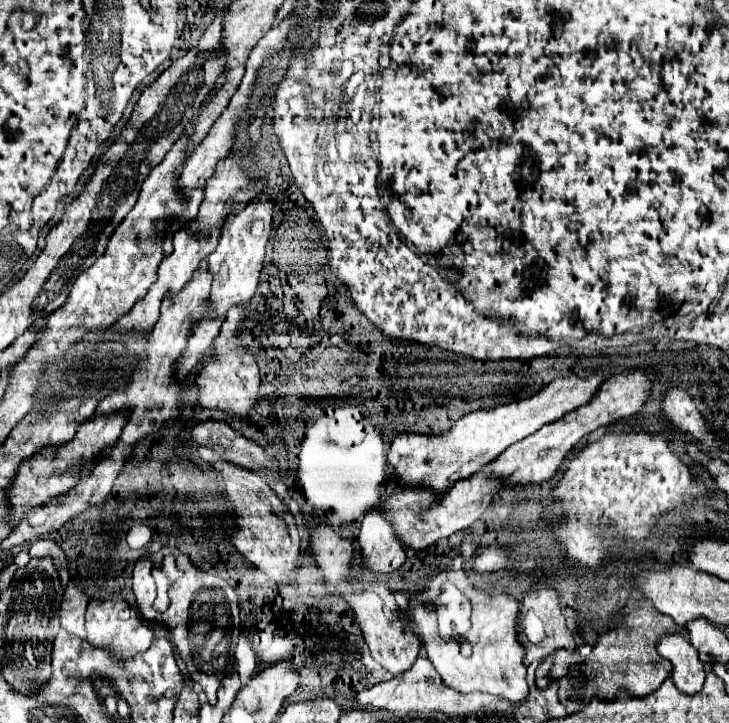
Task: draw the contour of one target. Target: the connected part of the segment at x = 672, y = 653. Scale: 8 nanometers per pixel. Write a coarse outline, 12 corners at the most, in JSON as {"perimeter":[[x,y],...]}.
{"perimeter":[[663,634],[657,652],[673,664],[671,680],[695,694],[705,664],[683,634]]}

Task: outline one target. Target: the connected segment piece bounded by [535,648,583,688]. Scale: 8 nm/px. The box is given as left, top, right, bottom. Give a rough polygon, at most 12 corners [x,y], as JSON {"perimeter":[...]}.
{"perimeter":[[579,648],[555,650],[537,668],[535,684],[545,688],[581,662]]}

